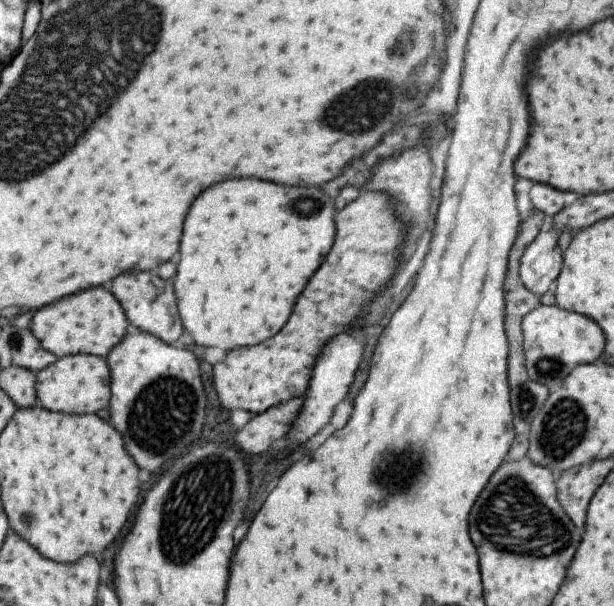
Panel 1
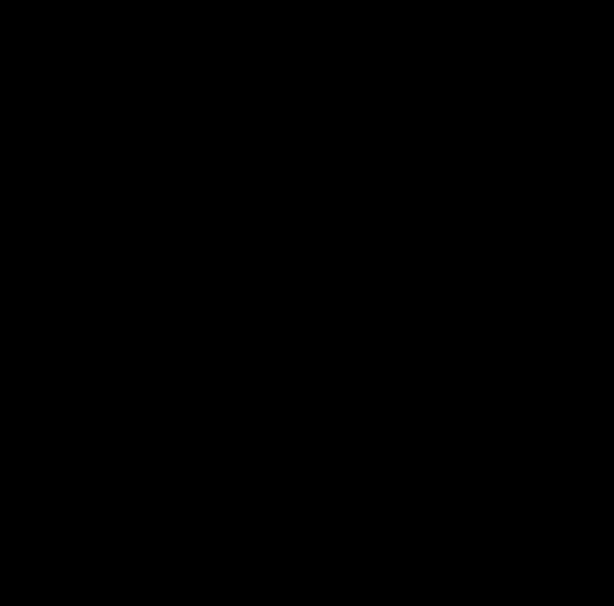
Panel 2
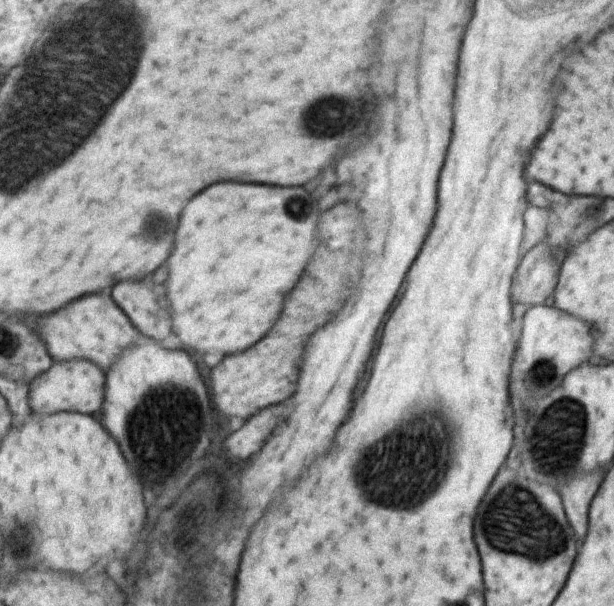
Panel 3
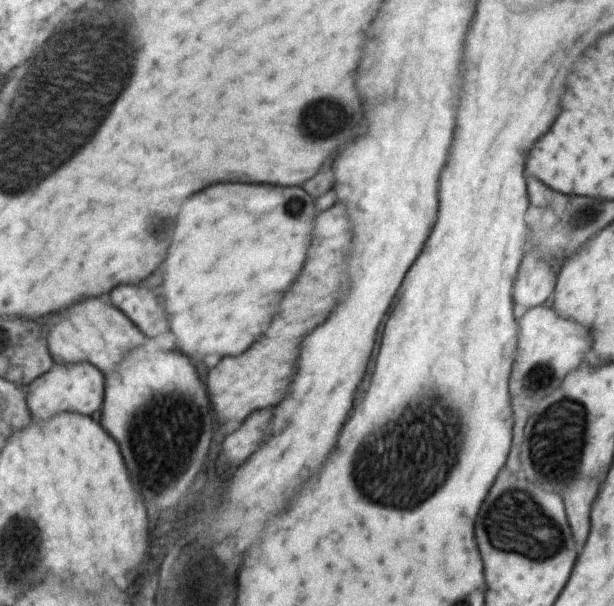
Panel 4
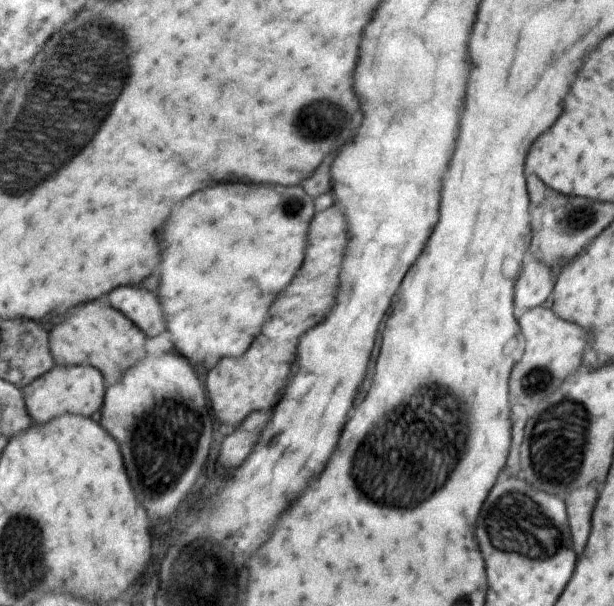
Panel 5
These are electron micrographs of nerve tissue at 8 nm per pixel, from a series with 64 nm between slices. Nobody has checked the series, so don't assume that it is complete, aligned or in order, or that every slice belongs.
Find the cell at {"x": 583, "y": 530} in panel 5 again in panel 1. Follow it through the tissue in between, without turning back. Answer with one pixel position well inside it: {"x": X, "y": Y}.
{"x": 575, "y": 487}

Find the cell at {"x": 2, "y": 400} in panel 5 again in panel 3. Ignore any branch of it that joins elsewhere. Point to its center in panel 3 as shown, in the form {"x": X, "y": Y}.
{"x": 15, "y": 393}

